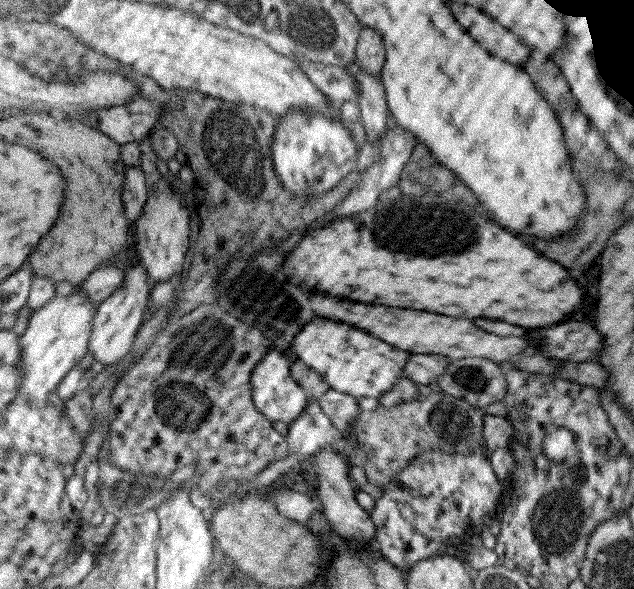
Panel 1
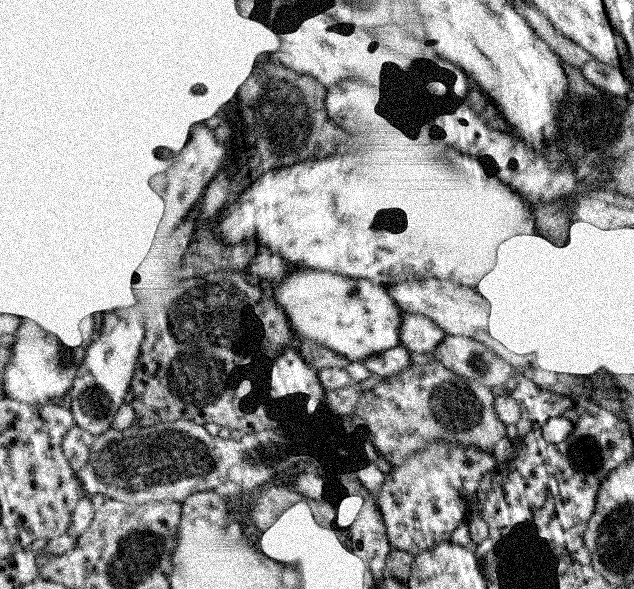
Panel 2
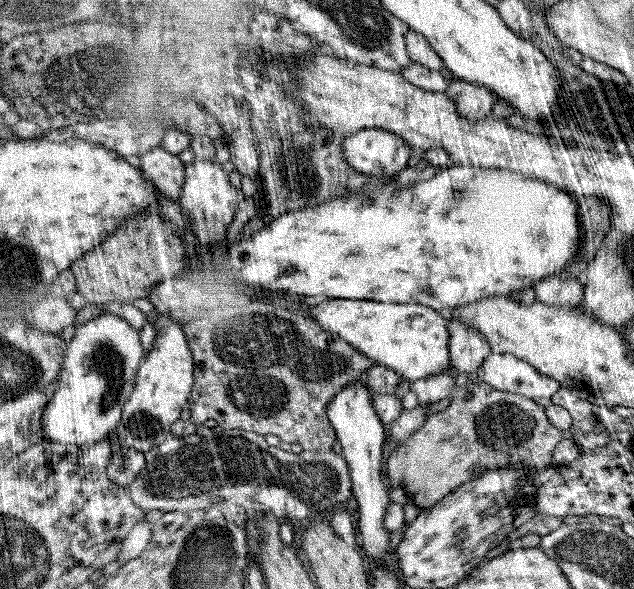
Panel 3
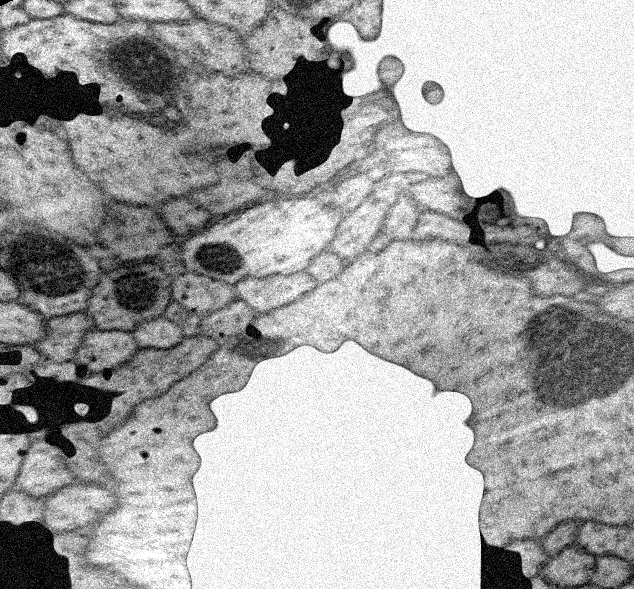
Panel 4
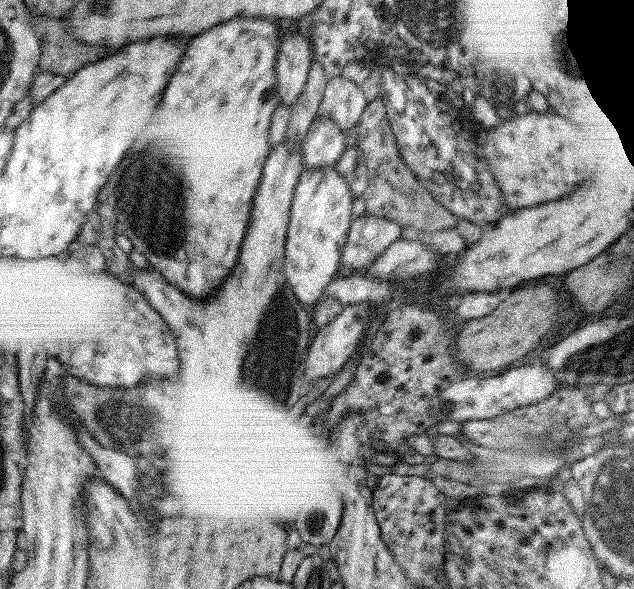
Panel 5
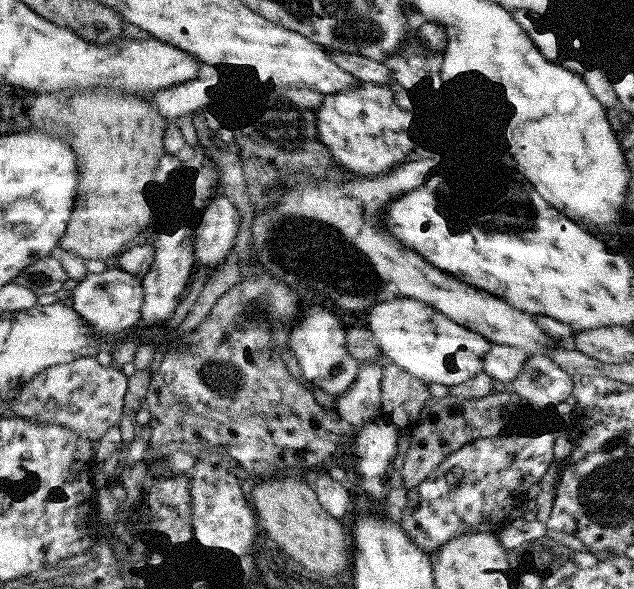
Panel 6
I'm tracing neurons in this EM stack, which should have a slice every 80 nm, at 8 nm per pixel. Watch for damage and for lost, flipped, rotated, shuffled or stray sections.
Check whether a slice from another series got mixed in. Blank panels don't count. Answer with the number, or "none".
4

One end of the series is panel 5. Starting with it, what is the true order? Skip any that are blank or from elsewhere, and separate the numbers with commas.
5, 6, 1, 2, 3

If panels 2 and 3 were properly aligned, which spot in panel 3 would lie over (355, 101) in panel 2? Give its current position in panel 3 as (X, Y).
(370, 146)

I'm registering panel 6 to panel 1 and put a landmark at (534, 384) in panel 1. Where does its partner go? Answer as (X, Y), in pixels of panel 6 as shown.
(597, 387)

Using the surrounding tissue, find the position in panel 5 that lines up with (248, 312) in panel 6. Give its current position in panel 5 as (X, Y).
(319, 405)

